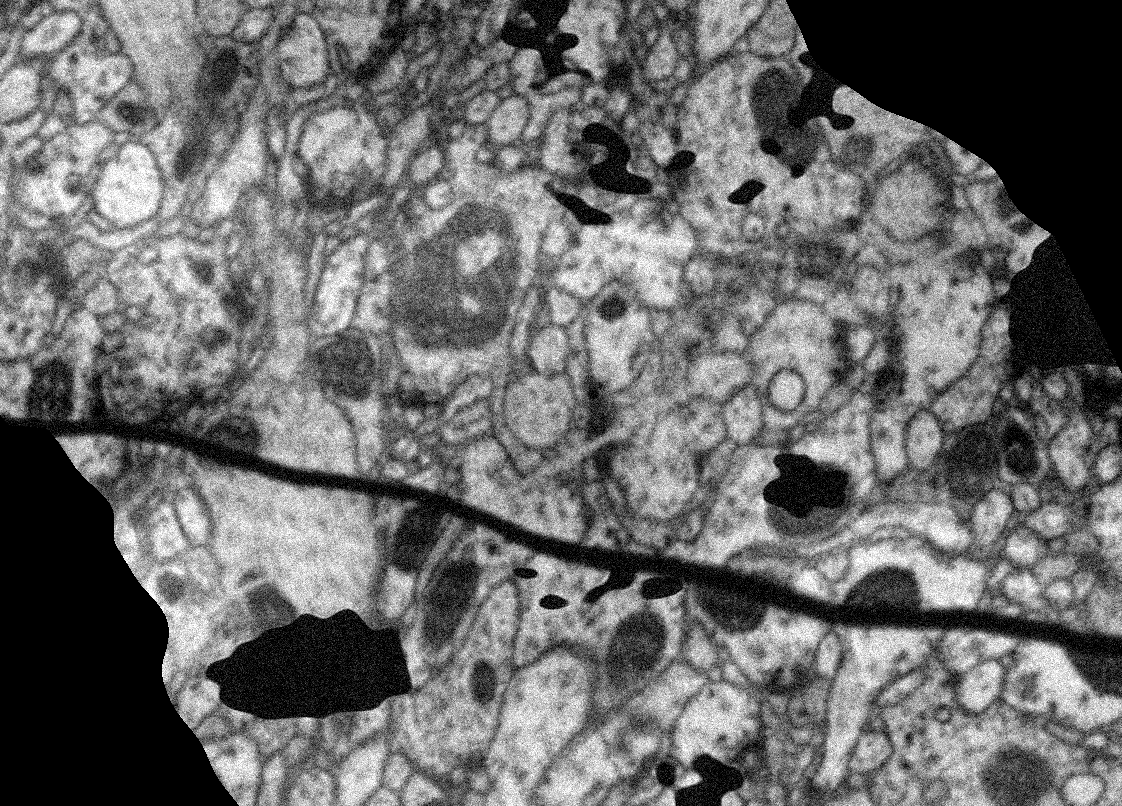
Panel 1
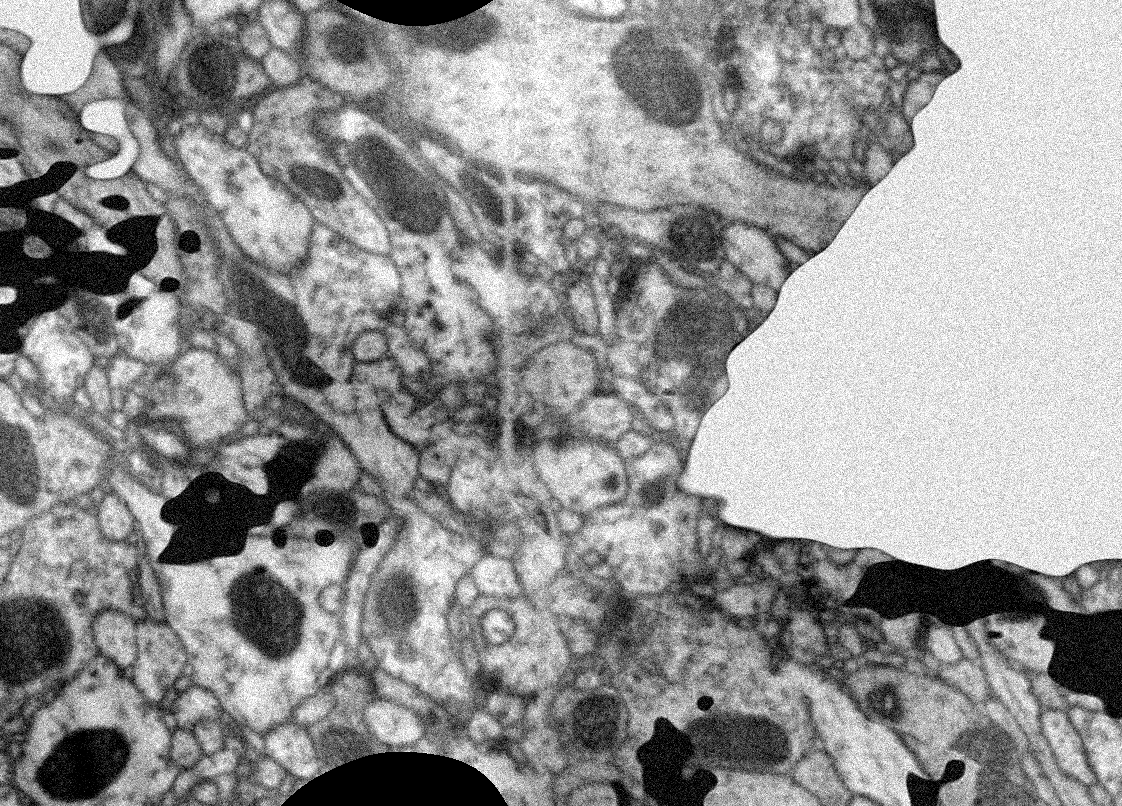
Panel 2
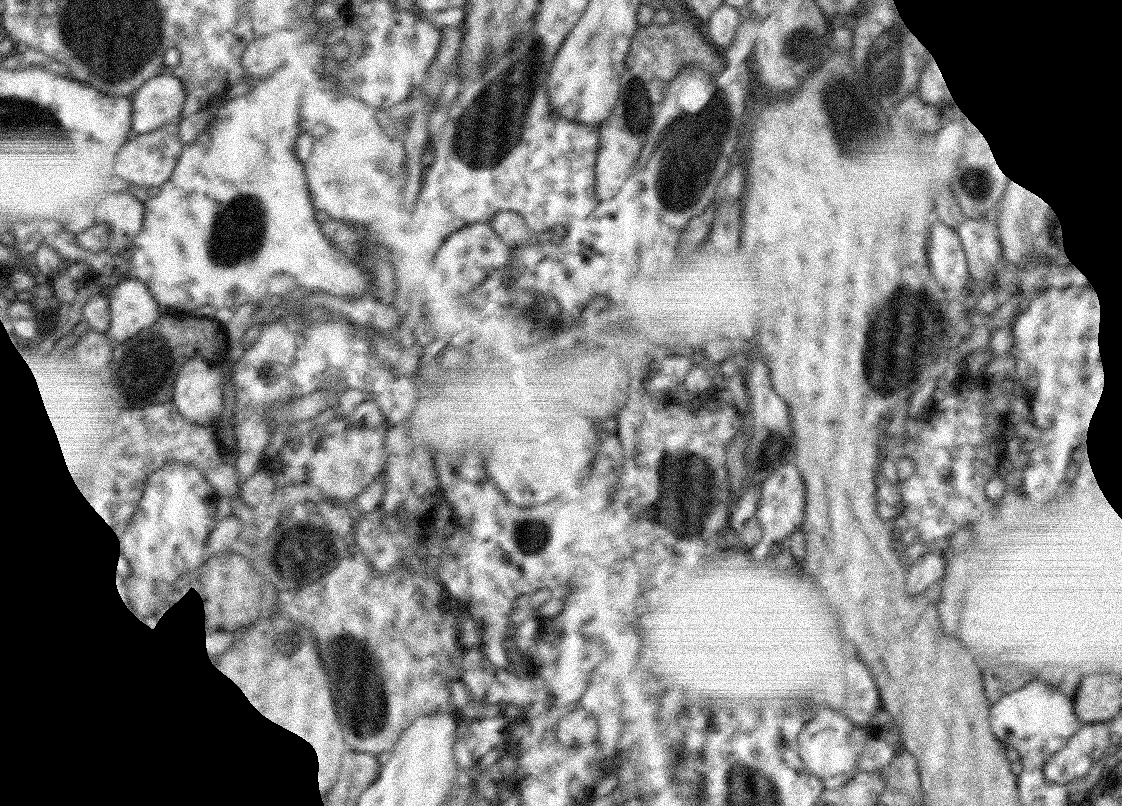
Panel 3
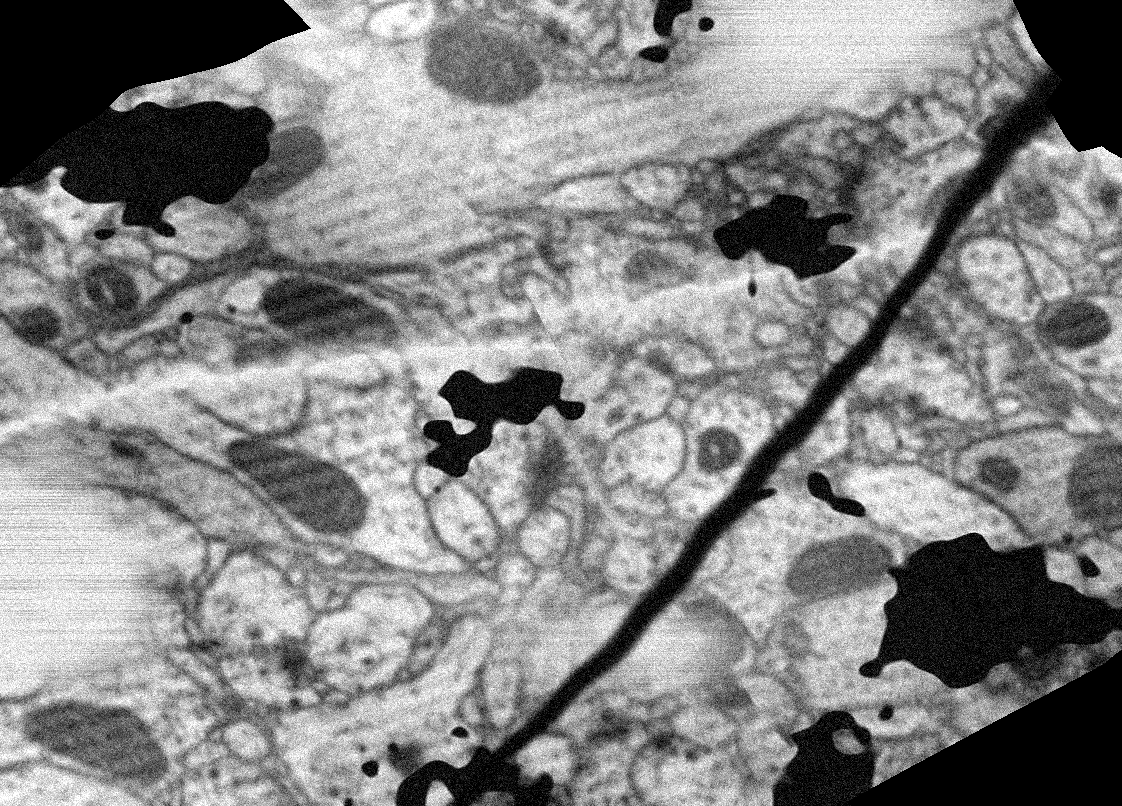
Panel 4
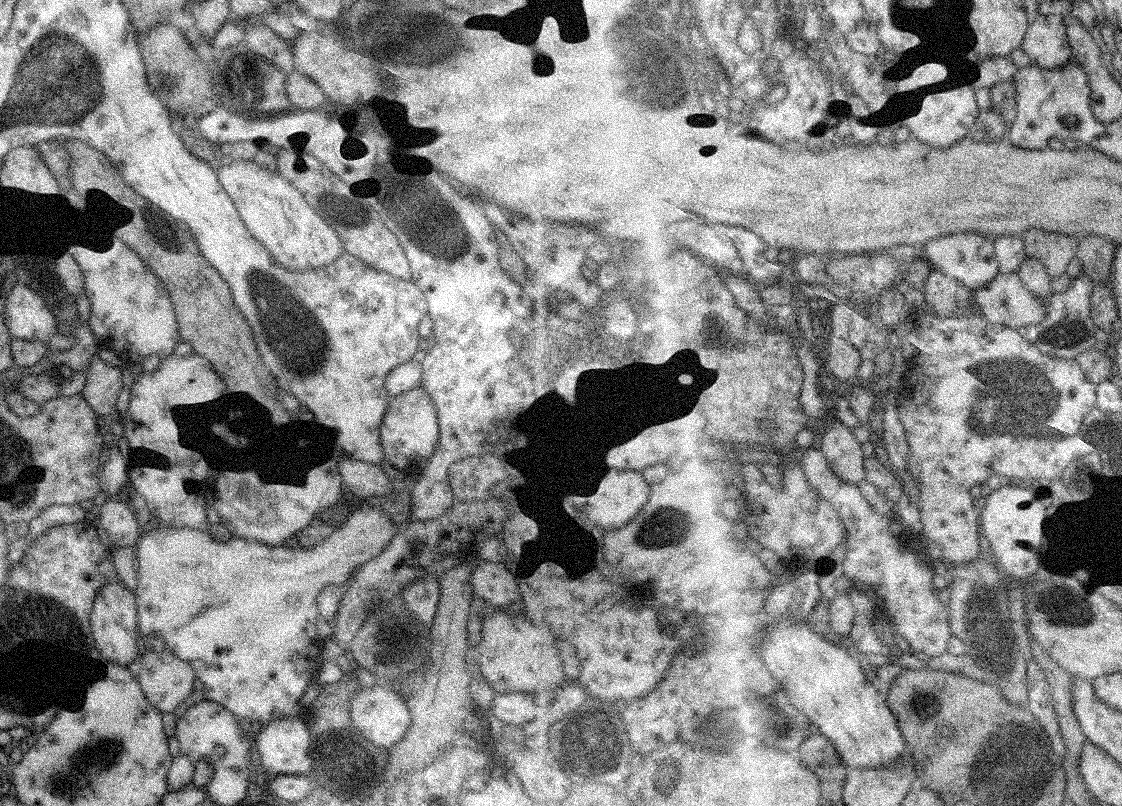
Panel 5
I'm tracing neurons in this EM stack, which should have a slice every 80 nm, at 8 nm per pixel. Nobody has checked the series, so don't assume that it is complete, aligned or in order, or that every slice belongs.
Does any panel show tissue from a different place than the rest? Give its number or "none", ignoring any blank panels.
none

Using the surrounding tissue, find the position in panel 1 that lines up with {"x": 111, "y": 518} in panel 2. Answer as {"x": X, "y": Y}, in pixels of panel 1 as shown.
{"x": 870, "y": 754}

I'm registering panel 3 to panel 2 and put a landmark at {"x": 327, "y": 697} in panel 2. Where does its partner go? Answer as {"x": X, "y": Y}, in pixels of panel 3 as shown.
{"x": 189, "y": 323}

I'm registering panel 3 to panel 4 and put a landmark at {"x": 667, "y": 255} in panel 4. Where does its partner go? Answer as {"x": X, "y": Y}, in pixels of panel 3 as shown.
{"x": 711, "y": 499}

